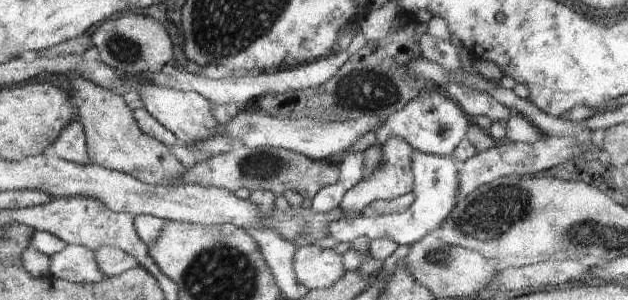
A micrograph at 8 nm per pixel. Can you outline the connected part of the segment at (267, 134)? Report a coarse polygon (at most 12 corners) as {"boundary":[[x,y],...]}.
{"boundary":[[250,106],[223,126],[247,149],[313,160],[349,151],[385,118],[279,118]]}

